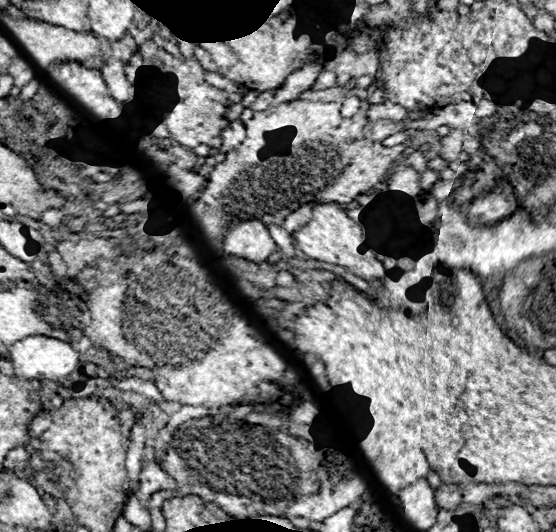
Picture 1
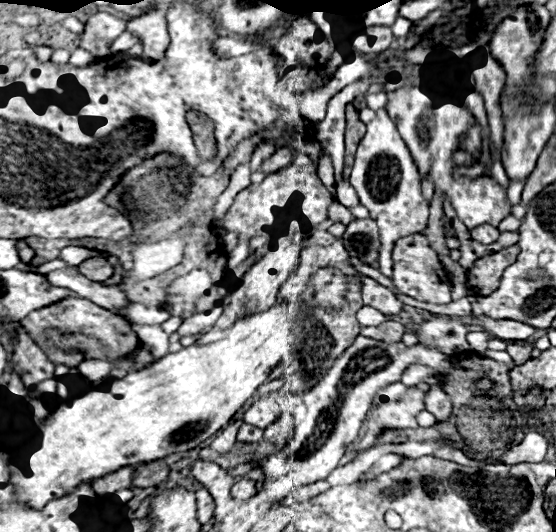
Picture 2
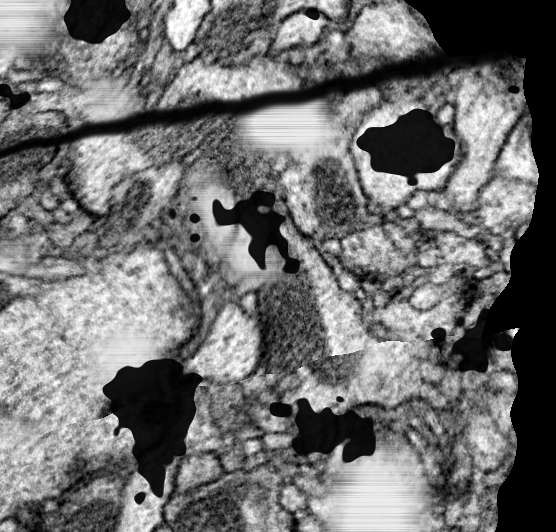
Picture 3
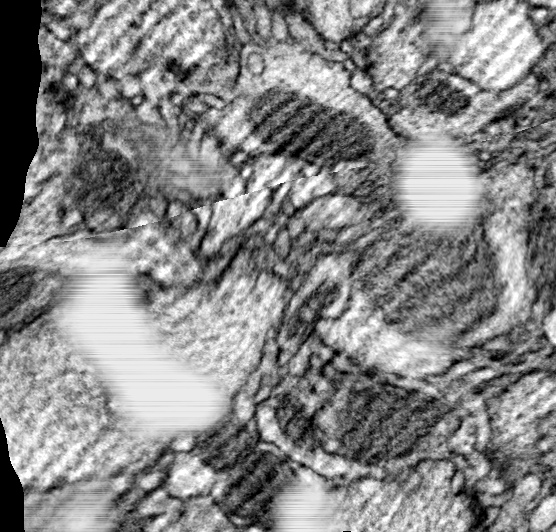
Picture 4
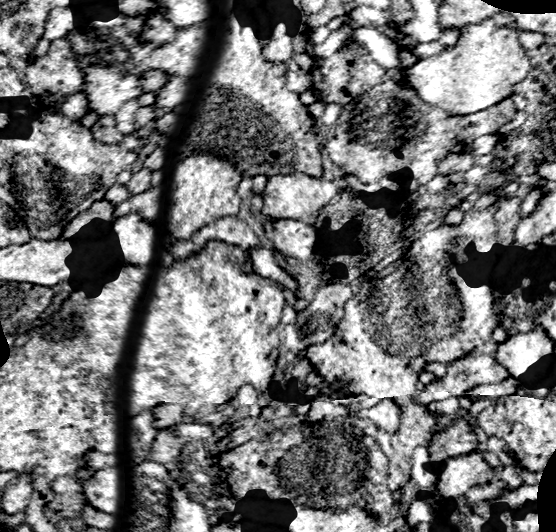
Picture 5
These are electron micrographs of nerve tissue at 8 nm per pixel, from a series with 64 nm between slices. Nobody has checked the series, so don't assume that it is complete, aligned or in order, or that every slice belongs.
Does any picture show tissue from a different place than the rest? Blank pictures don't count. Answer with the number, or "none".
2

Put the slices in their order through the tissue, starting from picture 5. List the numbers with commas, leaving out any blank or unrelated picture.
5, 3, 4, 1

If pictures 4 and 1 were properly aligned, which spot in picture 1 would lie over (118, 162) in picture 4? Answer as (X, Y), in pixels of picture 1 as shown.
(525, 145)

